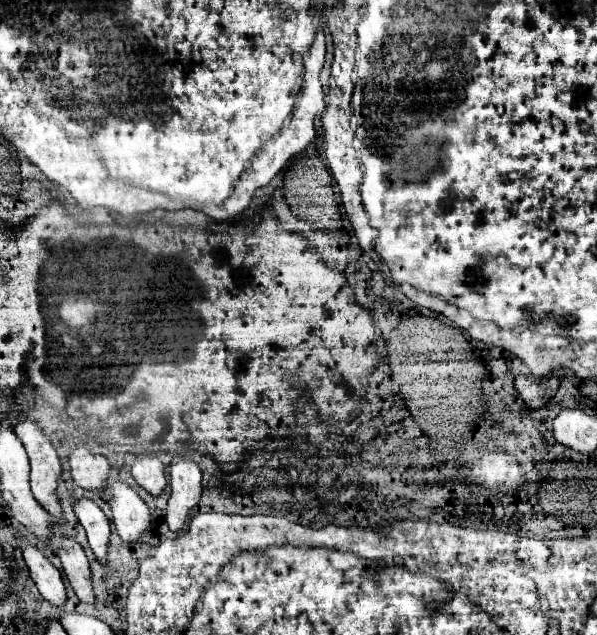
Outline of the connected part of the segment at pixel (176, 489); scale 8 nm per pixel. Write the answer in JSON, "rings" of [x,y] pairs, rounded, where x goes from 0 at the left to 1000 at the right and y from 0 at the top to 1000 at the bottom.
{"rings":[[[300,724],[283,740],[286,781],[280,791],[280,828],[296,838],[310,831],[317,806],[337,784],[337,737],[323,724]]]}

